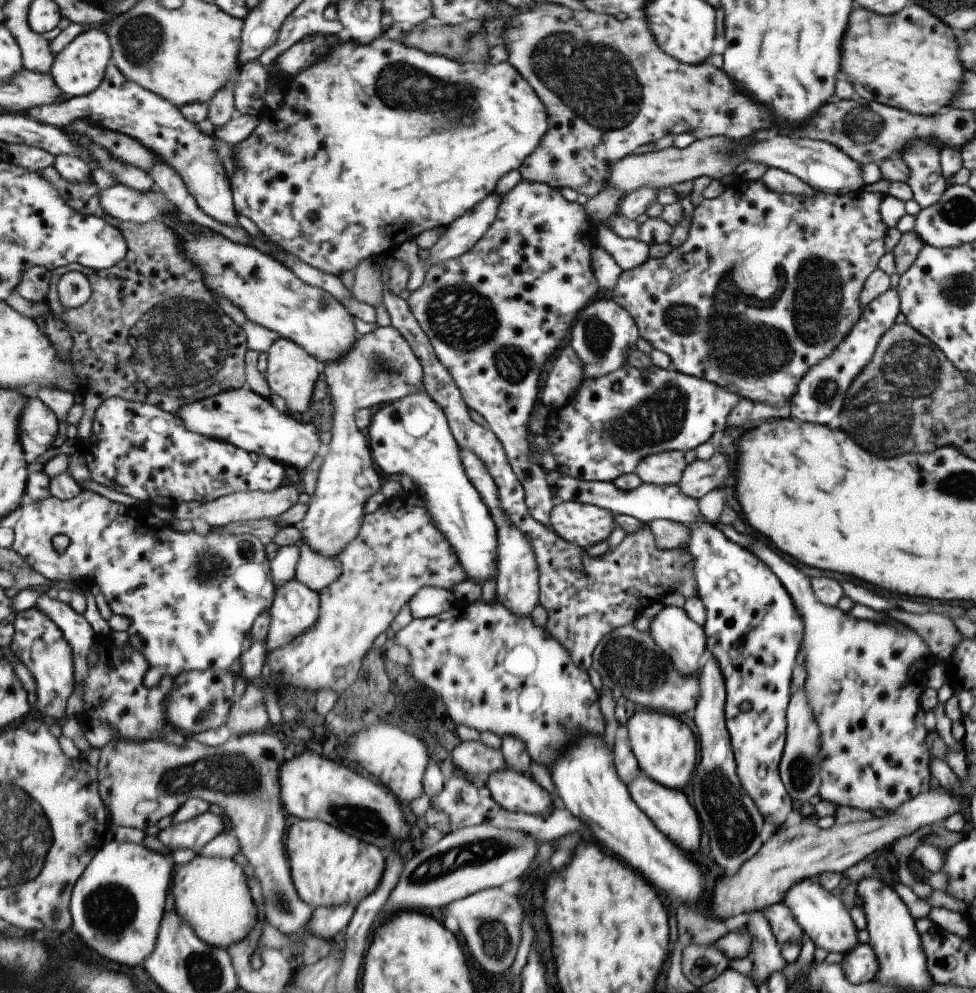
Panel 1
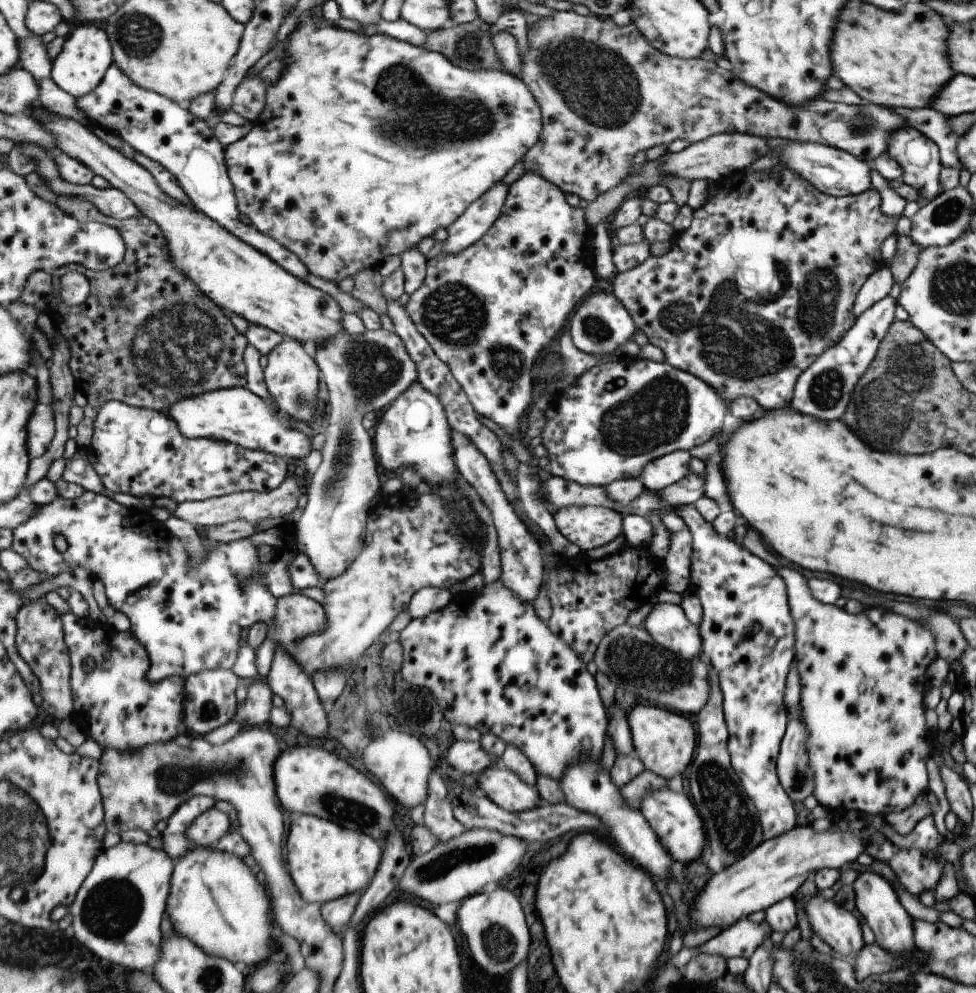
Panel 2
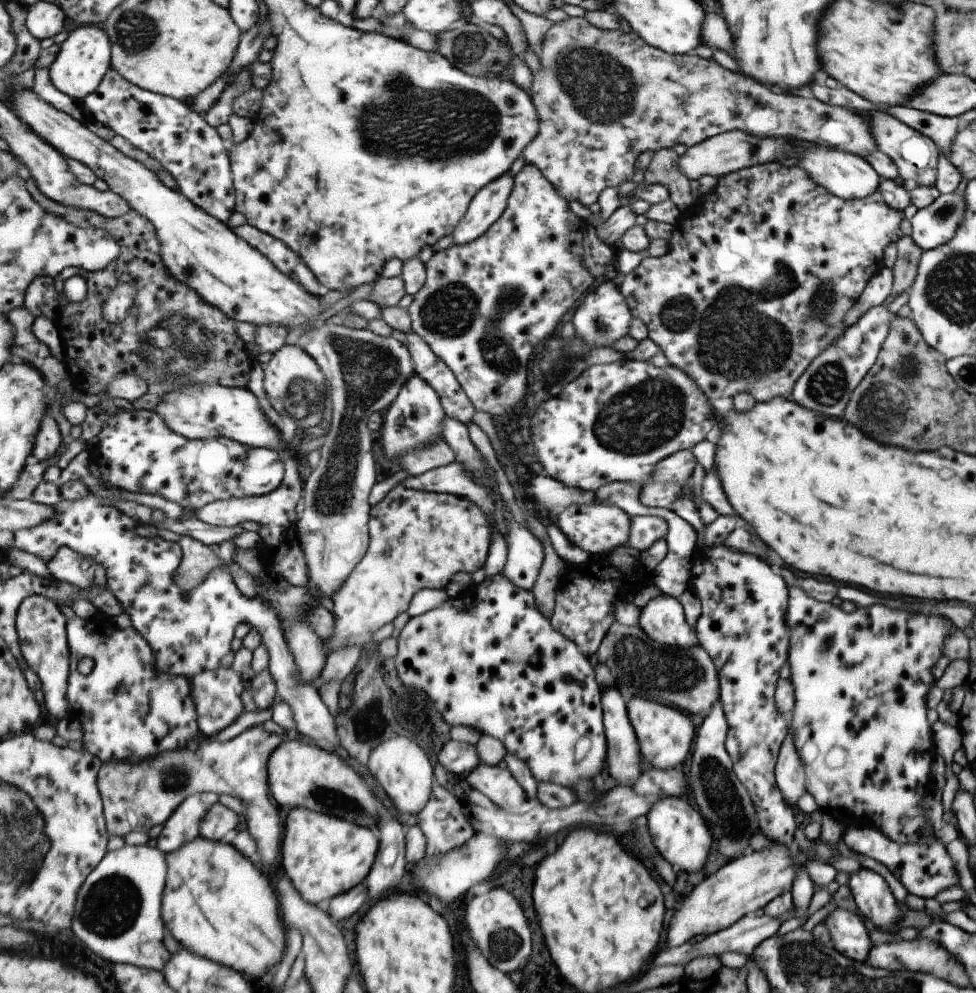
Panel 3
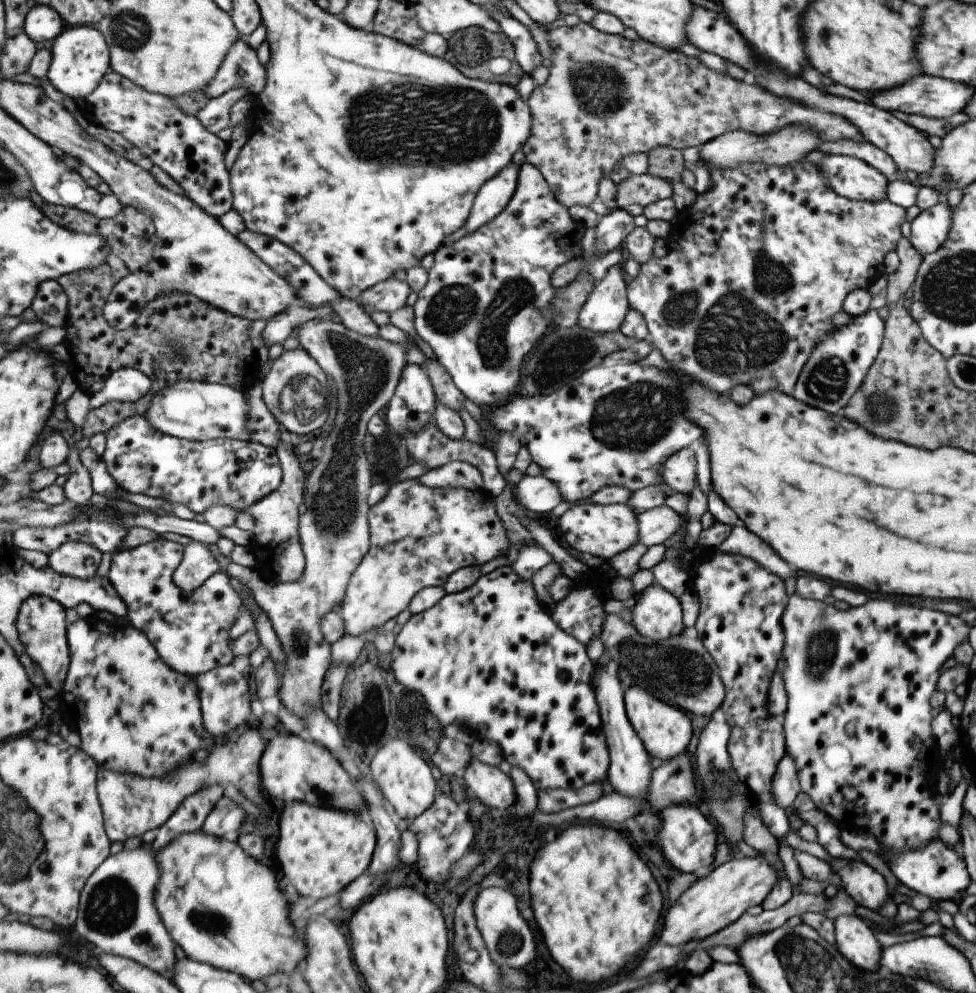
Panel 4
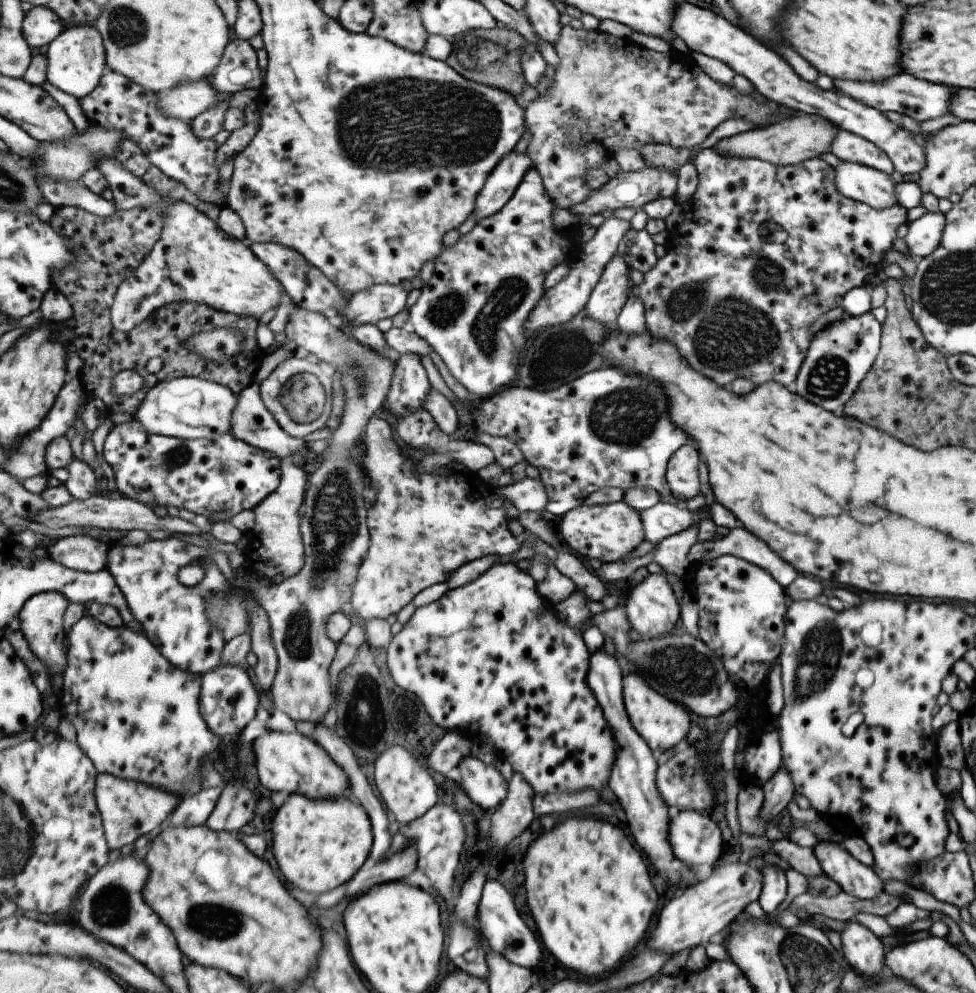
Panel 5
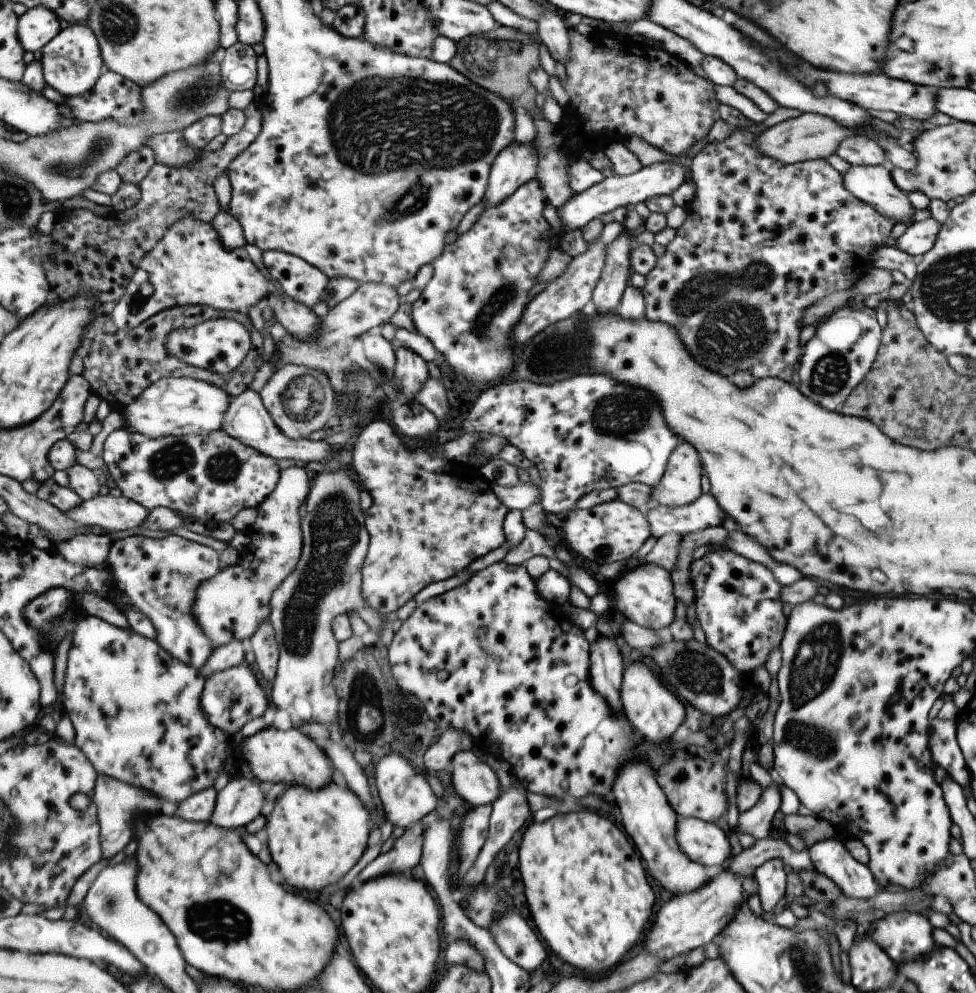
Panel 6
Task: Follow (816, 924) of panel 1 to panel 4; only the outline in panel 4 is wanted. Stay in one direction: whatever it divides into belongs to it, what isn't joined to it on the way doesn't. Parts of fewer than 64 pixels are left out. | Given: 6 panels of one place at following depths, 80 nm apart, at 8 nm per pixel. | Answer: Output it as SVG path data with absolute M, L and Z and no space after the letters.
M855 914L839 916L833 922L835 948L860 970L878 970L880 944L875 940L867 923Z

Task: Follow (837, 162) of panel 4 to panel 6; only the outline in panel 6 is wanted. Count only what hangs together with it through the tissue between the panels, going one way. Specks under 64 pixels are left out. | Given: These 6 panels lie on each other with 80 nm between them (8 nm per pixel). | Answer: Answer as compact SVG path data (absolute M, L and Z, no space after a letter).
M852 166L841 175L843 188L863 204L871 206L878 214L895 223L912 224L916 211L905 192L893 183L890 172L883 166Z

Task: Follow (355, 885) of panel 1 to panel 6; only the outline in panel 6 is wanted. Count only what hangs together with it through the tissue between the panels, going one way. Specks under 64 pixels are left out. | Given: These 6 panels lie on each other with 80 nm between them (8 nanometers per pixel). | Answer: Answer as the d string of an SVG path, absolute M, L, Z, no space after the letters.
M327 784L327 788L313 792L307 786L290 786L287 792L274 802L274 809L266 818L265 829L268 835L268 848L273 860L277 862L285 881L303 890L303 882L309 884L334 884L345 876L345 872L361 860L363 852L370 847L373 831L372 816L365 804L347 787L337 784Z

